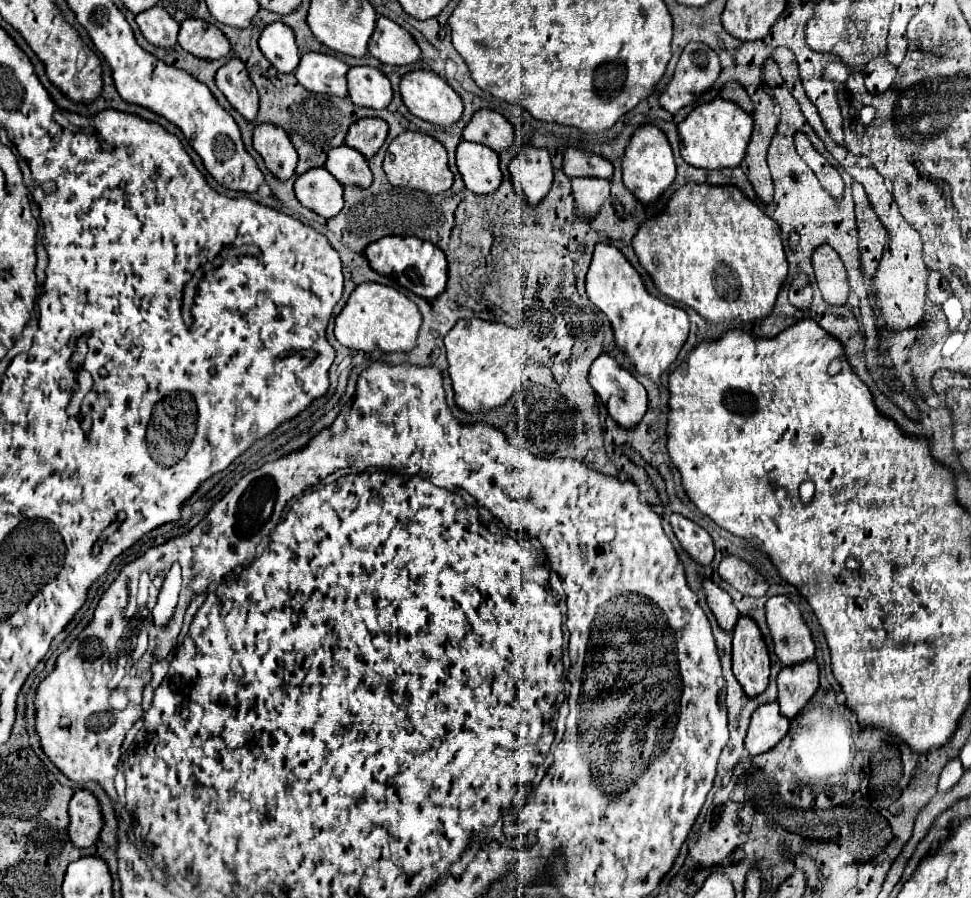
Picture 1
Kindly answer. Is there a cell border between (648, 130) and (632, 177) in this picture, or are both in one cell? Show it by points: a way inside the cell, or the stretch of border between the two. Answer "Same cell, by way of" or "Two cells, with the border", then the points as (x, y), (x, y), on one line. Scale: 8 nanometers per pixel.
Same cell, by way of (629, 175)

